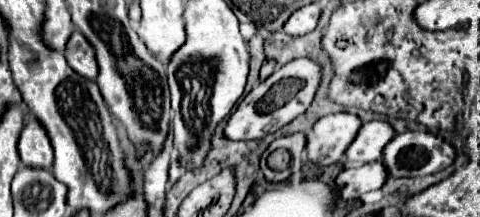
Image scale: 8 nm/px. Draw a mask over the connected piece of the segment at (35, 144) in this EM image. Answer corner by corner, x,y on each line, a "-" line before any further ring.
29,119
23,125
23,131
17,141
19,157
29,167
51,167
53,165
53,147
45,127
37,119

